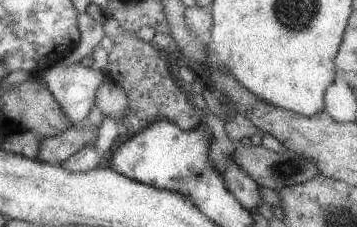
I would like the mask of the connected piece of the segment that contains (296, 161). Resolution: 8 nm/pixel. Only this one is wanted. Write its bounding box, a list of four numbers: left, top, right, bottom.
[231,144,320,190]

